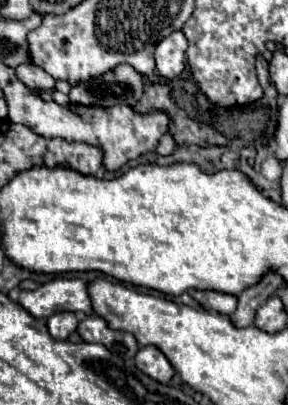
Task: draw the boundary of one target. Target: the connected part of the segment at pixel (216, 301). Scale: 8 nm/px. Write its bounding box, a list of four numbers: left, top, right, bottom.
[190,290,236,314]

